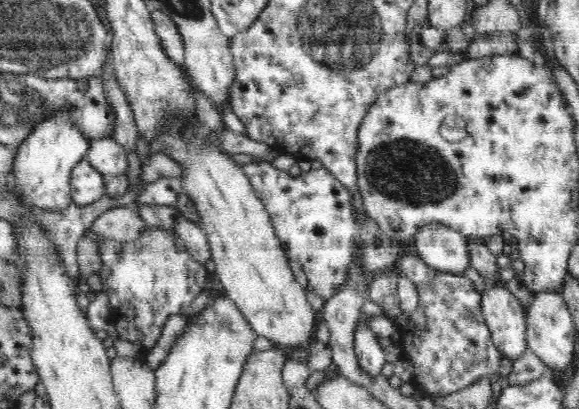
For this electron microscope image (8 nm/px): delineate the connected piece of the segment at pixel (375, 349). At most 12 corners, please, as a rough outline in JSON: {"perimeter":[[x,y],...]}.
{"perimeter":[[363,320],[355,334],[358,366],[376,378],[386,364],[378,337]]}

